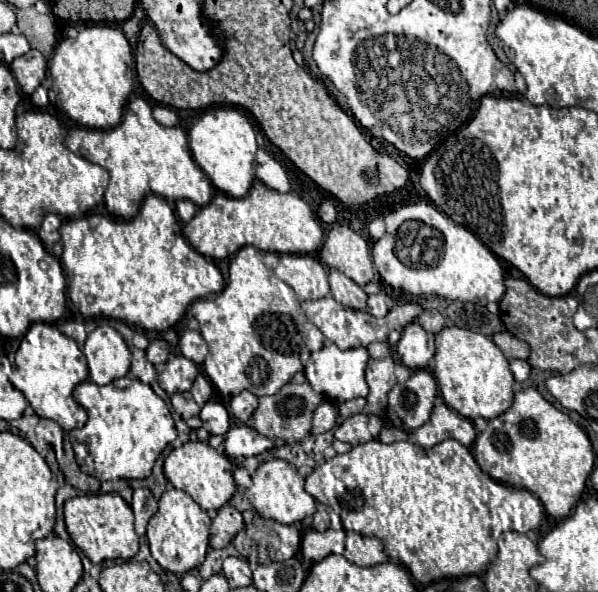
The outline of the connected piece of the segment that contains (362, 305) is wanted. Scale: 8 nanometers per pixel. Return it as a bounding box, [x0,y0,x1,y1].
[330,269,368,309]

